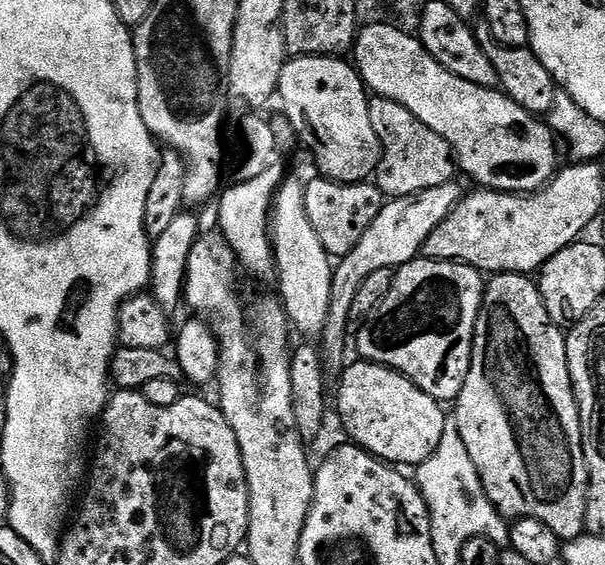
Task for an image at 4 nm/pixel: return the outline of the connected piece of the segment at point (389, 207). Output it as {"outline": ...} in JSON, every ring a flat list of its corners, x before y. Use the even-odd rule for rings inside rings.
{"outline":[[452,180,444,186,425,188,425,192,384,201,381,212,377,212,373,224,365,228,361,240,357,240,355,247,344,258,338,259,331,275,329,316,325,320,325,328,321,335,323,369,328,375,338,375,344,365,343,353,349,350,349,308,353,306,353,296,357,296,357,288,361,288,361,280,365,280,365,276,373,272,394,271,420,257,423,244,433,232,433,228,437,228,437,224,441,224,441,220,445,220,445,216,459,199,464,197,465,190,457,183,458,181]]}

